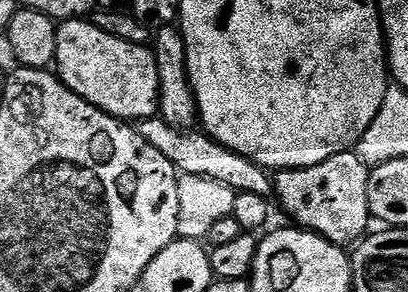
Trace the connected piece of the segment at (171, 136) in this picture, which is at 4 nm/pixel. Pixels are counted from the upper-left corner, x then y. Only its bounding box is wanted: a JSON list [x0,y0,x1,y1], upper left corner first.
[133,115,273,198]

